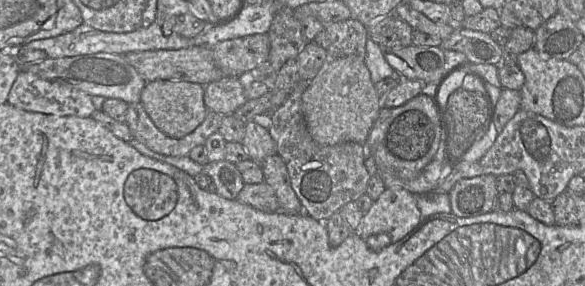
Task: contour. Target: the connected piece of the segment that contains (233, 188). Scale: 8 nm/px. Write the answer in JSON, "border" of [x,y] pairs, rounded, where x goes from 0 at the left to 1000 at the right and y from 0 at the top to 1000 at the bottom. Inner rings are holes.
{"border":[[[386,556],[371,566],[356,566],[347,580],[350,608],[368,640],[371,678],[391,699],[402,699],[419,640],[403,577]]]}

